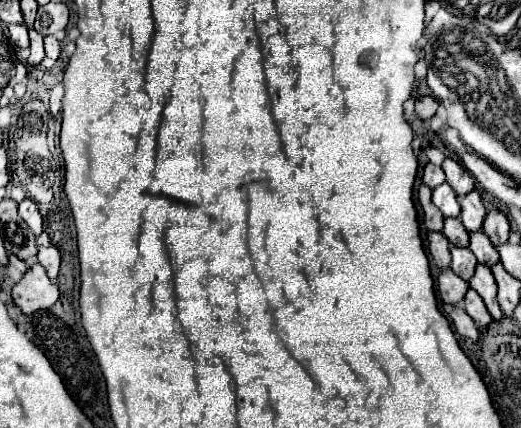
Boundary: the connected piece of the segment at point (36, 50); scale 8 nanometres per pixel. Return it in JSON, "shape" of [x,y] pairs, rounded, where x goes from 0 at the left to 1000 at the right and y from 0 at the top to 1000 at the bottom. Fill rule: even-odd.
{"shape":[[[65,68],[58,72],[58,133],[54,133],[54,152],[69,157],[81,138],[84,138],[84,105],[81,105],[81,82],[69,77]]]}

